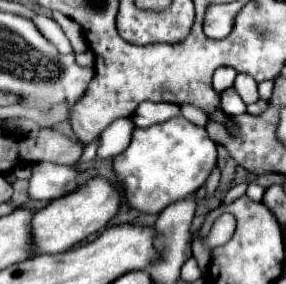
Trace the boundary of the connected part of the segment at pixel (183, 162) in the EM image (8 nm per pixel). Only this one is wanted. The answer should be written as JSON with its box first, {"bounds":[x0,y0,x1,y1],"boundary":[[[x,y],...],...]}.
{"bounds":[113,117,217,213],"boundary":[[[173,117],[165,123],[157,123],[147,129],[135,129],[129,147],[113,157],[113,173],[123,189],[123,197],[129,203],[129,207],[141,213],[161,213],[163,207],[167,207],[167,203],[173,203],[183,195],[193,195],[207,181],[215,161],[217,161],[217,145],[215,141],[209,139],[207,131],[183,117]]]}

